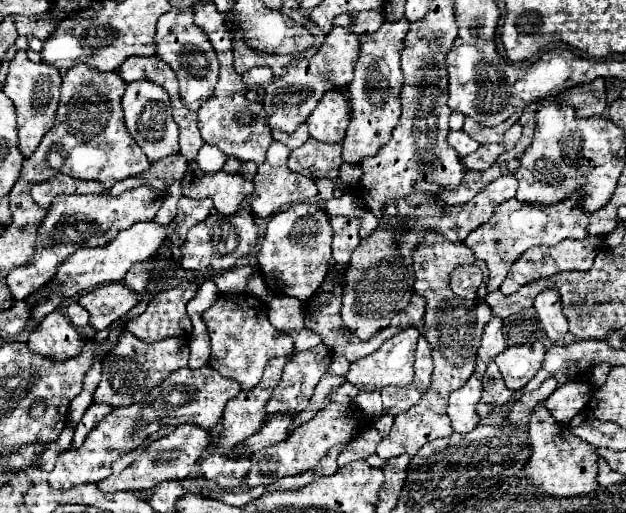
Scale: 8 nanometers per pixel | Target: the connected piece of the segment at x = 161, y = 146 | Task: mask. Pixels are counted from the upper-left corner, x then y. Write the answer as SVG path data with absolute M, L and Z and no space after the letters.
M136 81L132 85L126 85L126 93L122 97L122 109L124 109L126 129L140 145L148 161L158 161L178 153L178 125L172 119L168 93L164 93L160 85L154 85L148 81Z

